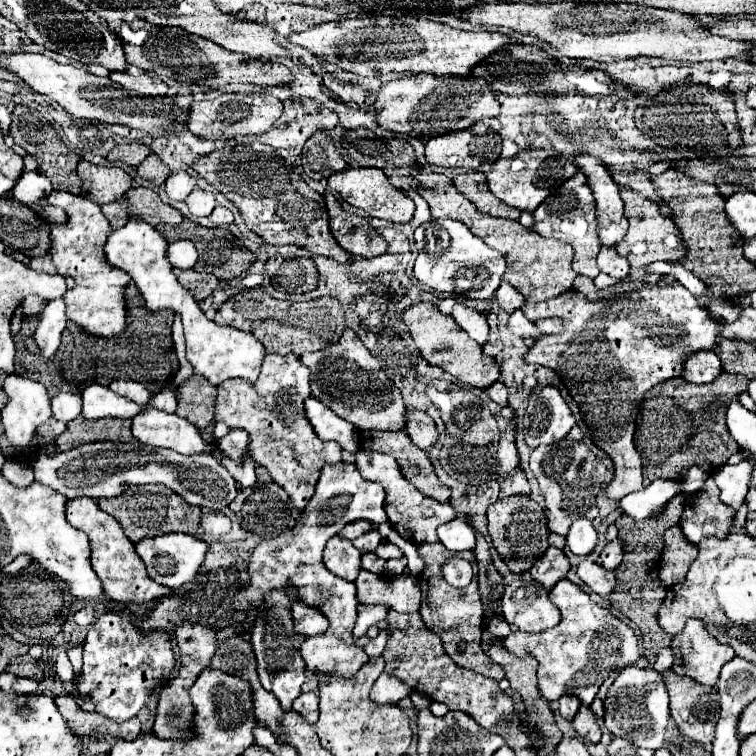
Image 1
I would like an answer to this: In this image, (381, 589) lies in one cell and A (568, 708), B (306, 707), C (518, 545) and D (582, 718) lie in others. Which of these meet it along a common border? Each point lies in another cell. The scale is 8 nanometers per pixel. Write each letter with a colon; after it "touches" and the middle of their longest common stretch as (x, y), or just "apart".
A: apart
B: apart
C: apart
D: apart

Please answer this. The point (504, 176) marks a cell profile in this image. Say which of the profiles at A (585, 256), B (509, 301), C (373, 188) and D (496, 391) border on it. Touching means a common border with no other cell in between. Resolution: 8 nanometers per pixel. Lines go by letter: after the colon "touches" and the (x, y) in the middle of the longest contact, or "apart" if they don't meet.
A: touches (554, 191)
B: apart
C: apart
D: apart

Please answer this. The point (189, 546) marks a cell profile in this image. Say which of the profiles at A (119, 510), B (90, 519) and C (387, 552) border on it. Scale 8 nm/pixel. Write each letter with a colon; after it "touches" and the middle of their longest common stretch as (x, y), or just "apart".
A: touches (168, 531)
B: touches (147, 572)
C: apart

